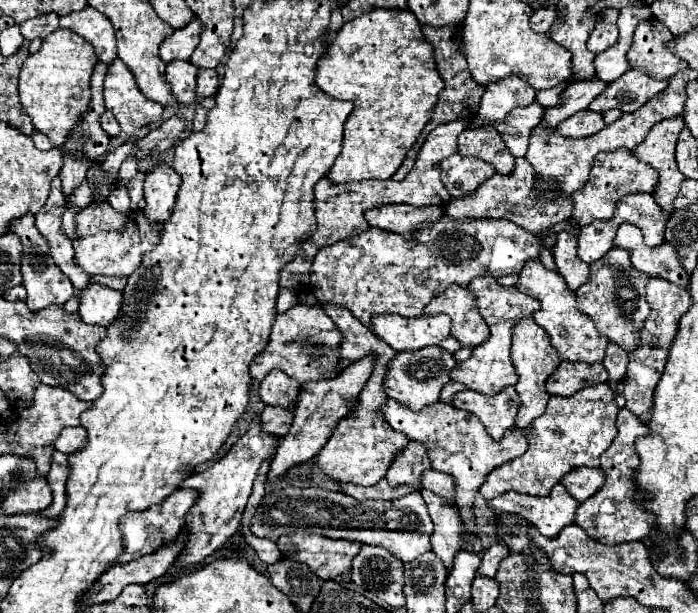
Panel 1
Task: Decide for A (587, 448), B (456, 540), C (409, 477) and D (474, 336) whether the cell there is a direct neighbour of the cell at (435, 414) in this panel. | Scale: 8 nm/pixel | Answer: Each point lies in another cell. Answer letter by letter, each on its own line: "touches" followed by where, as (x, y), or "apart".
A: touches (508, 461)
B: touches (461, 522)
C: touches (426, 450)
D: apart

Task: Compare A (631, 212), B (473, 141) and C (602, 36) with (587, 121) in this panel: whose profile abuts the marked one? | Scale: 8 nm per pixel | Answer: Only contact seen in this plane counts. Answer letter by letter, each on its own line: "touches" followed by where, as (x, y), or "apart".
A: apart
B: apart
C: apart

